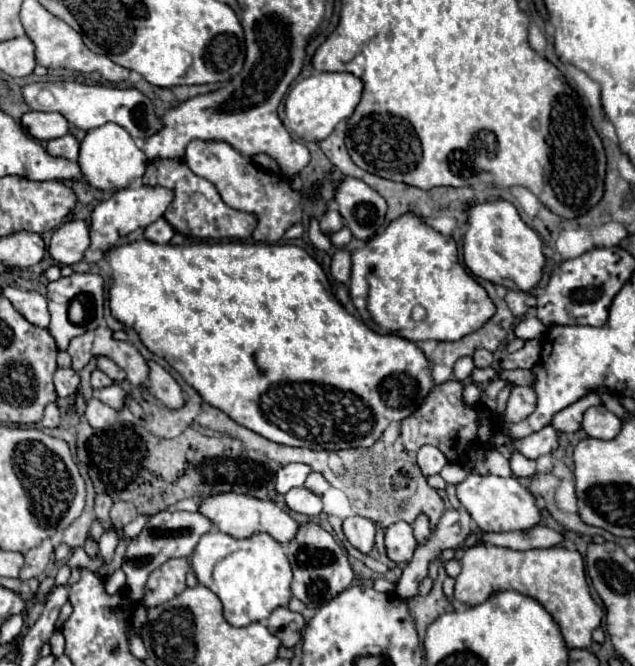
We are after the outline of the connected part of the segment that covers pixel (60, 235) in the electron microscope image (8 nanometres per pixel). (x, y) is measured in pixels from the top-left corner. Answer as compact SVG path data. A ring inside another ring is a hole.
M69 220L53 232L49 254L61 264L75 264L83 260L85 250L89 248L89 226L85 220Z

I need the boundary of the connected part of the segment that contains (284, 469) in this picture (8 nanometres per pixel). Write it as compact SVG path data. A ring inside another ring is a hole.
M285 464L285 466L281 466L277 472L277 480L275 480L277 492L287 494L291 488L303 486L309 472L311 472L311 468L307 464Z

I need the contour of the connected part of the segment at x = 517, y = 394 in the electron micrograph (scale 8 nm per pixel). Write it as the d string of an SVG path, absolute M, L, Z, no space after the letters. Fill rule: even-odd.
M513 386L511 396L503 414L505 422L521 422L525 420L537 406L537 394L529 386Z

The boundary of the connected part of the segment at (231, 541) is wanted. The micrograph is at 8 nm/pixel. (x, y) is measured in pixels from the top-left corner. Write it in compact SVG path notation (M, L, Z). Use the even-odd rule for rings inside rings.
M213 528L203 534L195 546L191 554L191 568L199 584L219 596L223 602L223 614L231 626L263 622L275 608L287 606L291 600L291 566L283 544L275 542L275 538L265 532L255 532L249 538L237 540Z

